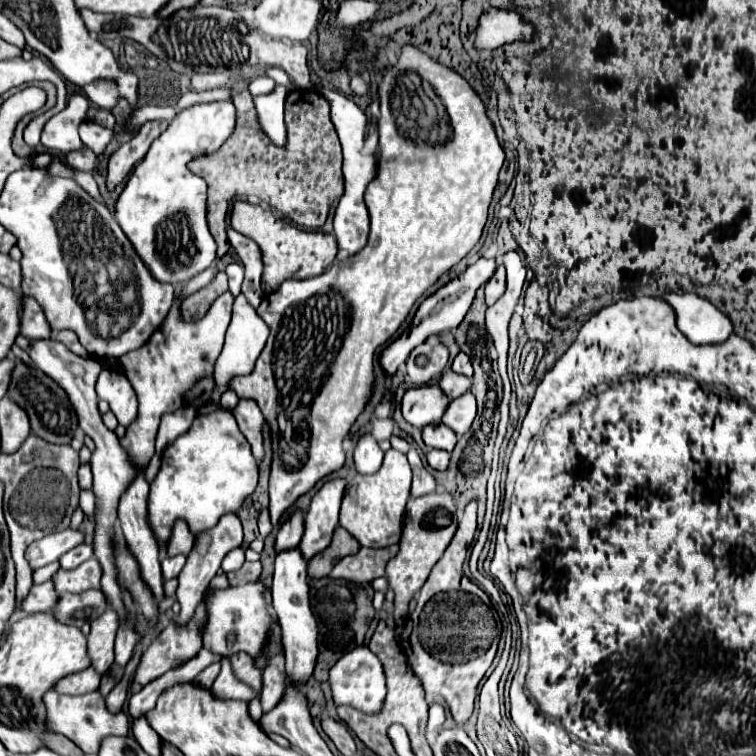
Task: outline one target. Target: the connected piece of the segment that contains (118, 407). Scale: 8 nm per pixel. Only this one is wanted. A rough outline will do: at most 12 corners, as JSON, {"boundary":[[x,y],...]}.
{"boundary":[[103,369],[97,395],[121,425],[137,417],[137,397],[115,369]]}

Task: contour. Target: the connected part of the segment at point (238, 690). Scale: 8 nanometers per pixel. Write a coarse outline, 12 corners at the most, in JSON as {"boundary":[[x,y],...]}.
{"boundary":[[227,657],[211,689],[223,699],[255,699],[253,689],[235,679]]}

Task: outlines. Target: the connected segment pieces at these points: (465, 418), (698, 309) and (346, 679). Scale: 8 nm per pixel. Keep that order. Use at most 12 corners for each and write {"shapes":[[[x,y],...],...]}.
{"shapes":[[[471,391],[453,399],[443,423],[465,435],[475,419],[477,407]],[[695,293],[663,297],[691,343],[733,333],[725,313]],[[367,645],[331,667],[335,705],[379,711],[387,693]]]}

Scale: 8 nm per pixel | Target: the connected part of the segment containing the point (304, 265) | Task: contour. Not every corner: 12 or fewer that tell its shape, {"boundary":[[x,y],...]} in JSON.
{"boundary":[[237,201],[231,227],[263,253],[263,291],[335,261],[331,233]]}

